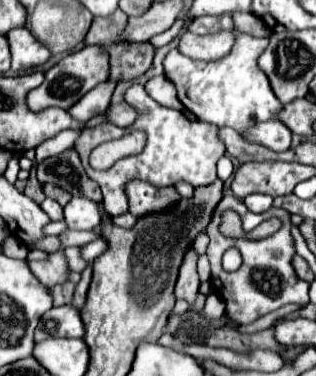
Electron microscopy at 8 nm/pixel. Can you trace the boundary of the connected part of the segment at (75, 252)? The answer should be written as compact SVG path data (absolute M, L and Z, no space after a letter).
M65 248L63 254L65 254L65 258L67 258L69 270L73 270L73 272L81 272L83 266L87 266L87 262L83 262L81 256L79 256L79 248Z

